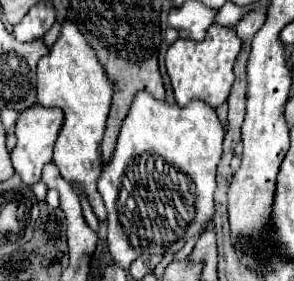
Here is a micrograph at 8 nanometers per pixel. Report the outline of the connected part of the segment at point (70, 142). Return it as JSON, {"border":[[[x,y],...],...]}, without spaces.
{"border":[[[65,19],[61,23],[61,33],[47,55],[37,63],[37,103],[43,107],[59,107],[65,113],[61,133],[55,143],[53,163],[59,167],[61,175],[71,181],[75,187],[83,187],[89,195],[91,207],[99,221],[107,217],[103,199],[97,191],[97,179],[103,171],[101,161],[101,141],[105,133],[105,123],[111,109],[113,87],[103,75],[103,67],[91,51],[89,43],[81,37],[79,29]]]}

